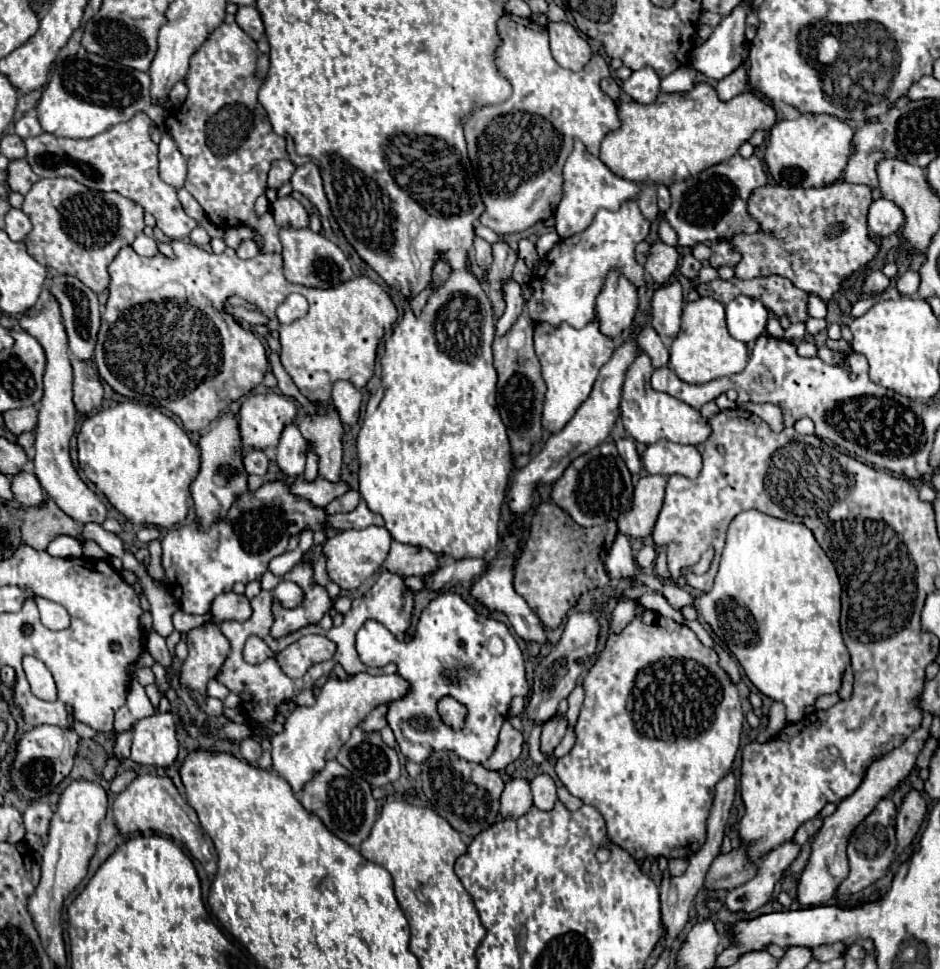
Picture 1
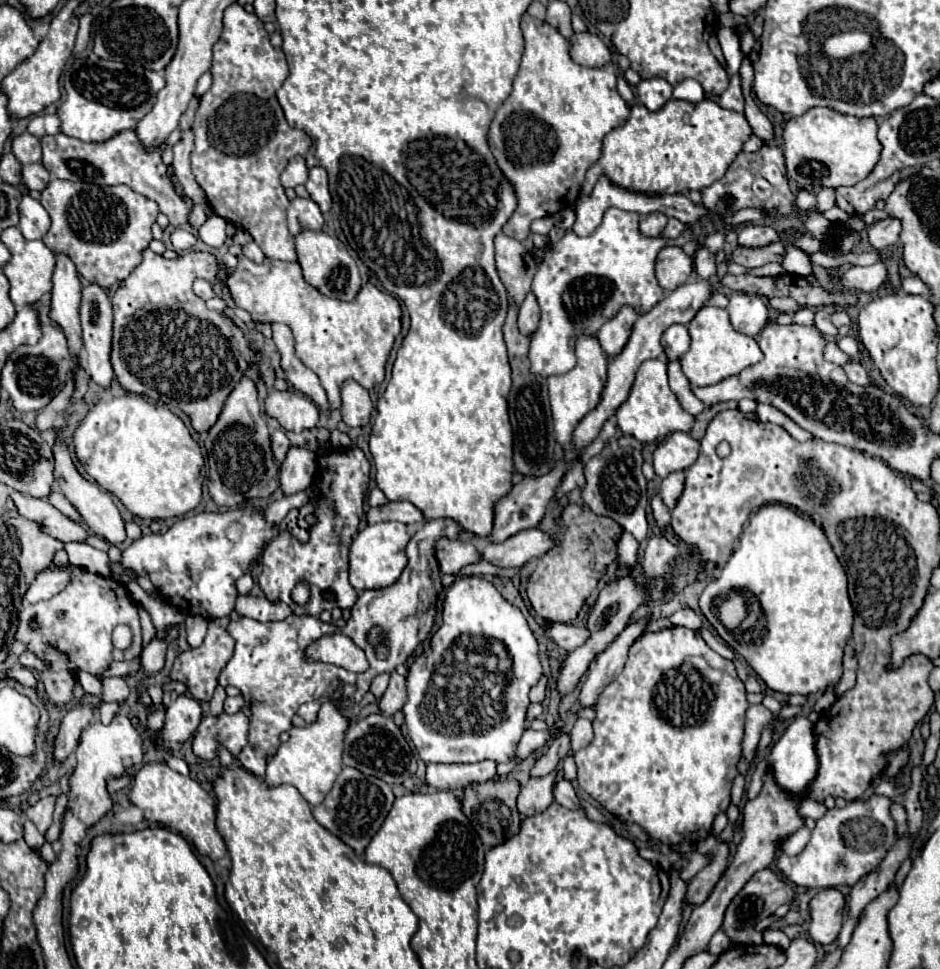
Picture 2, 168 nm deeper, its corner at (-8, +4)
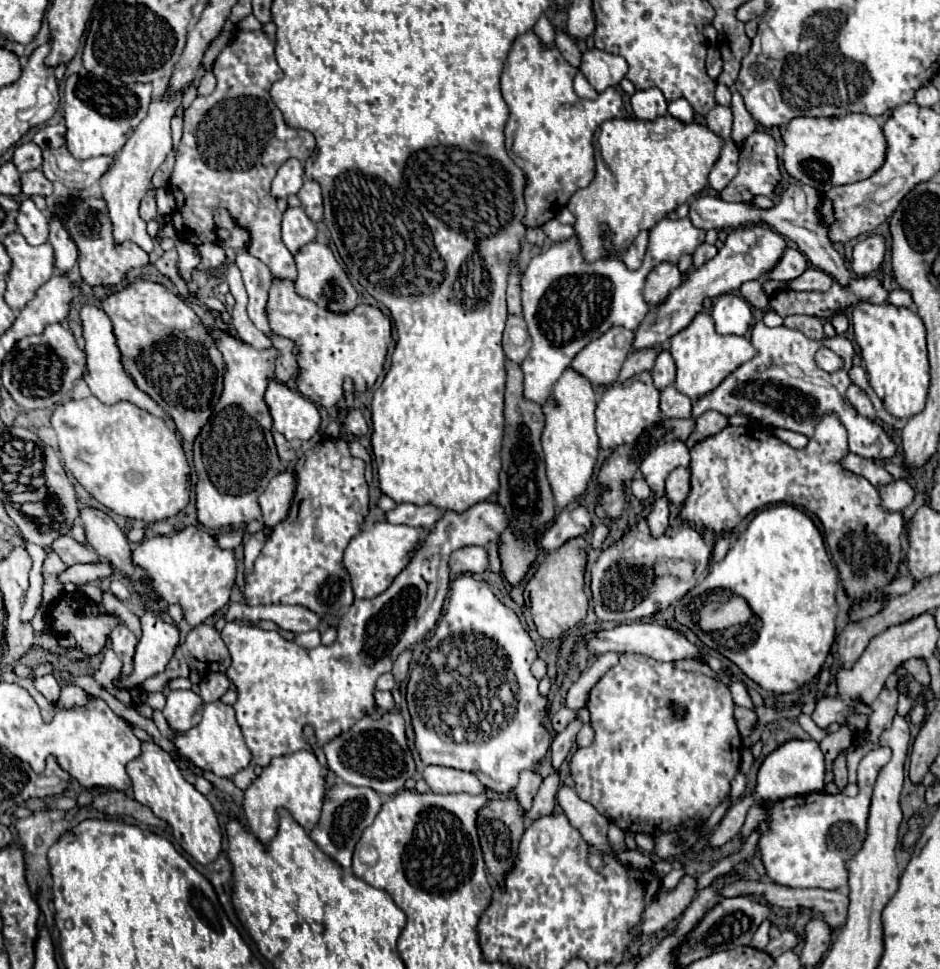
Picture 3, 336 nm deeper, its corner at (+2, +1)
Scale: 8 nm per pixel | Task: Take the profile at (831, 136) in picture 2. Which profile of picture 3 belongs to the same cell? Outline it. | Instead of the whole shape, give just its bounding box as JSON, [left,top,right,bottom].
[782,115,886,193]

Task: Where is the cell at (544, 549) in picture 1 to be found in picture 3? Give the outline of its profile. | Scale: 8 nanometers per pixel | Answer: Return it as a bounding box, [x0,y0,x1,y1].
[526,537,588,641]

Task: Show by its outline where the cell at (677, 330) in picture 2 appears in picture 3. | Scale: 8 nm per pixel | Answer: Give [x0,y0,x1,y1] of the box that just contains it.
[650,351,676,391]

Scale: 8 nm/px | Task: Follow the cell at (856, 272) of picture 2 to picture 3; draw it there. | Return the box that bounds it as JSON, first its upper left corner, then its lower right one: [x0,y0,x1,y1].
[786,267,834,291]

